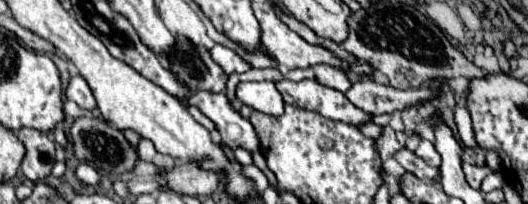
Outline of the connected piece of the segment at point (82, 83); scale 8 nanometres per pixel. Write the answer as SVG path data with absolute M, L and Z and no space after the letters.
M74 74L68 88L66 88L66 98L76 102L80 108L84 110L94 110L96 108L96 100L92 96L92 90L88 88L86 80L80 74Z

